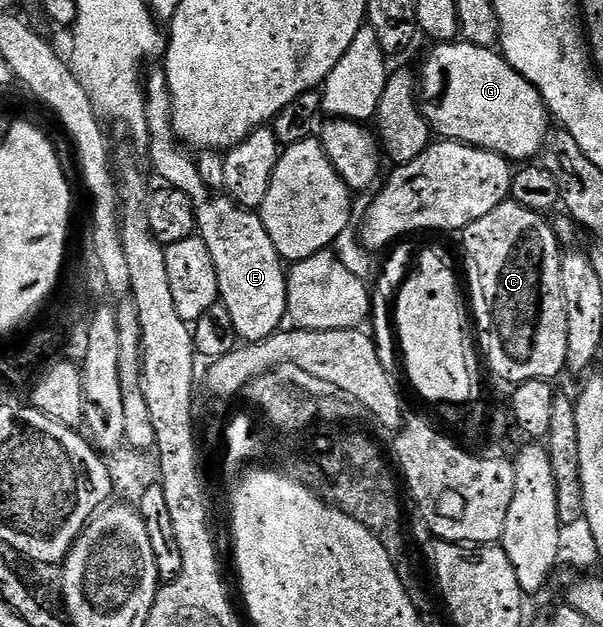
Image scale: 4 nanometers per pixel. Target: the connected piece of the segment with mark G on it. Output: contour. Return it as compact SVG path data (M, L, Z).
M441 42L429 52L425 65L419 71L419 103L430 129L438 137L458 144L470 144L473 148L486 148L498 152L510 162L529 162L542 151L550 135L551 117L541 99L539 90L523 78L501 55L491 48L480 48L464 42Z

